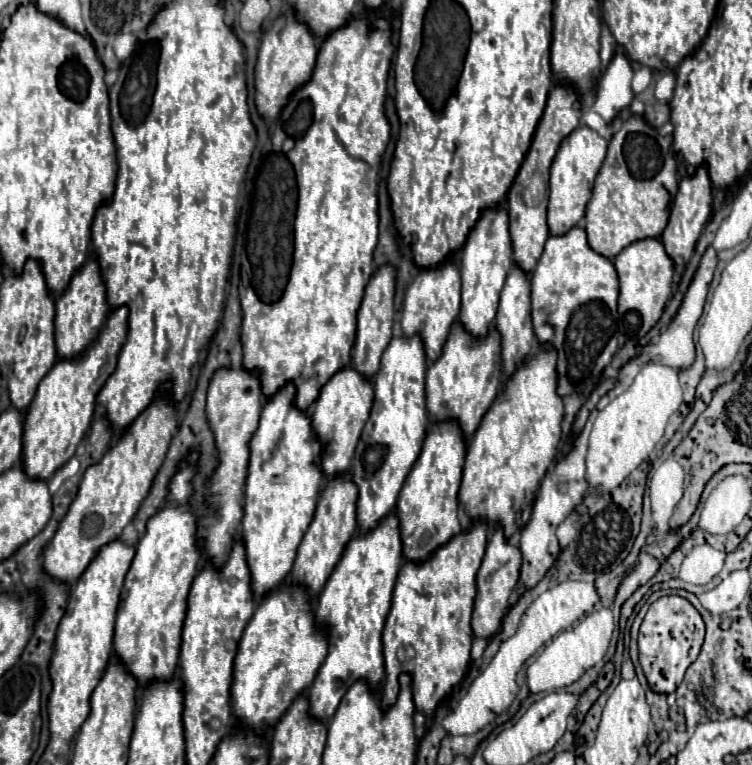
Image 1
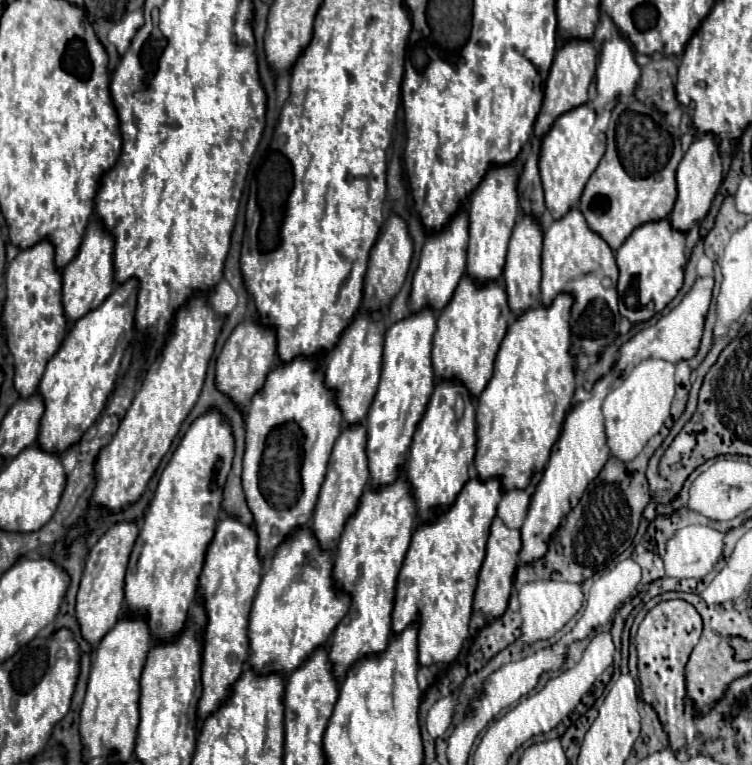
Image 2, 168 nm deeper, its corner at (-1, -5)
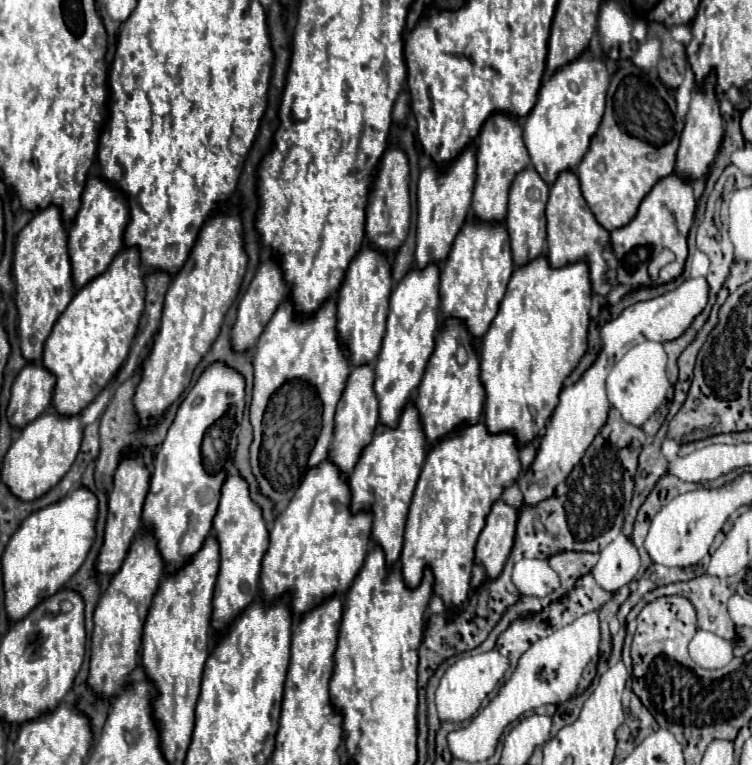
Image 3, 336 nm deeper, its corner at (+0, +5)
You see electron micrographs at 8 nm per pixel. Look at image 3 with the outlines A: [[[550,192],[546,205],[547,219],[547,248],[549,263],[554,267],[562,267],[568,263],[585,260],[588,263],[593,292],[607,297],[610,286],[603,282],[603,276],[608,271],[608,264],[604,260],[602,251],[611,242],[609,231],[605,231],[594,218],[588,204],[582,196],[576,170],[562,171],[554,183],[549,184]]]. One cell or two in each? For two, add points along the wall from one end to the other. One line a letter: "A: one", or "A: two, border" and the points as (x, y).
A: one

